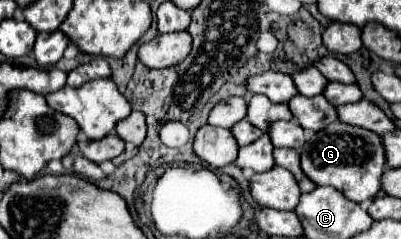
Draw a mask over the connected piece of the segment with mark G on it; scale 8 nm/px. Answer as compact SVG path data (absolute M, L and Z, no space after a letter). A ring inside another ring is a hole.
M339 121L331 123L323 131L315 133L301 149L301 169L303 173L315 183L315 185L329 185L341 191L349 201L363 203L373 199L381 189L379 189L379 177L385 169L385 153L383 153L383 143L377 133L369 133L367 129L351 127L351 125L339 125Z

